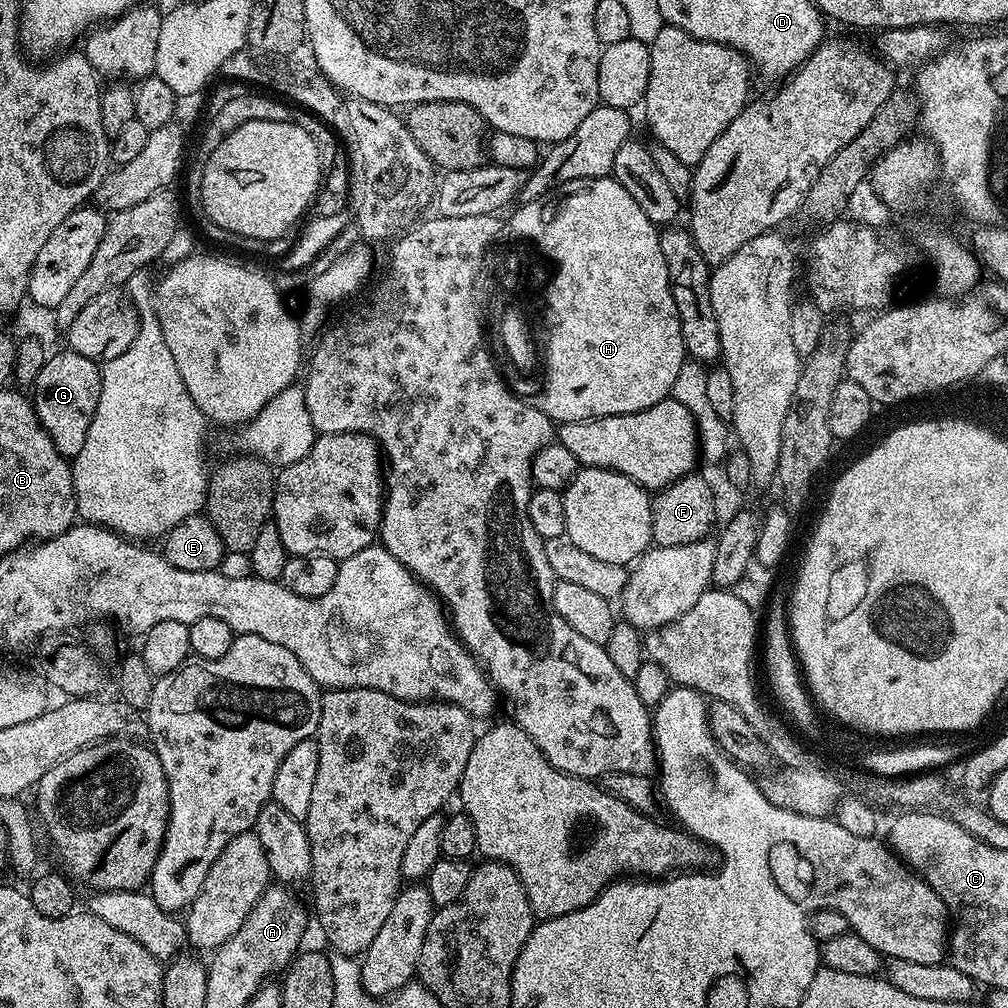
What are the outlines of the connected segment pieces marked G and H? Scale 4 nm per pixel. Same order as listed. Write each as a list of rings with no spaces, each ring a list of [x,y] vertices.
[[[63,350],[57,356],[49,355],[34,385],[34,407],[40,425],[50,434],[54,446],[64,456],[74,458],[86,442],[94,410],[98,410],[98,398],[102,390],[102,368],[97,361],[82,358],[82,354]]]
[[[599,176],[596,180],[582,180],[570,184],[562,184],[555,192],[541,196],[538,200],[529,200],[519,205],[521,208],[516,213],[507,217],[512,224],[514,234],[520,236],[536,236],[552,256],[556,256],[556,264],[560,264],[560,272],[556,272],[556,284],[552,284],[552,341],[546,346],[548,357],[544,360],[544,389],[540,397],[534,400],[537,408],[541,408],[553,422],[569,424],[579,420],[593,420],[603,416],[625,416],[631,412],[641,412],[658,402],[669,399],[672,395],[674,380],[678,370],[686,359],[684,343],[682,342],[682,330],[678,310],[674,306],[674,294],[672,283],[668,281],[666,260],[662,258],[662,246],[660,245],[660,232],[657,225],[652,223],[650,218],[626,194],[626,190],[619,182],[608,176]]]

